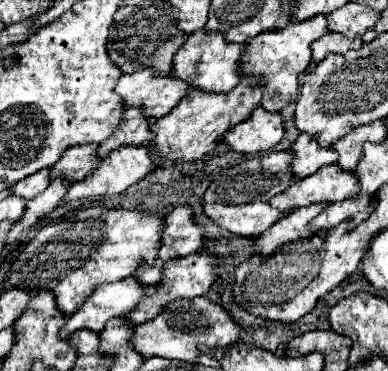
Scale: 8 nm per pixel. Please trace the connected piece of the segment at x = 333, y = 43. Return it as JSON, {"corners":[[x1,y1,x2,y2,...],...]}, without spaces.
{"corners":[[325,34,321,38,317,38,313,44,311,44,311,50,313,50,313,60,315,62,321,62,327,54,345,54,347,50,351,48,361,48,361,38,355,38,355,40,349,40,341,34]]}

